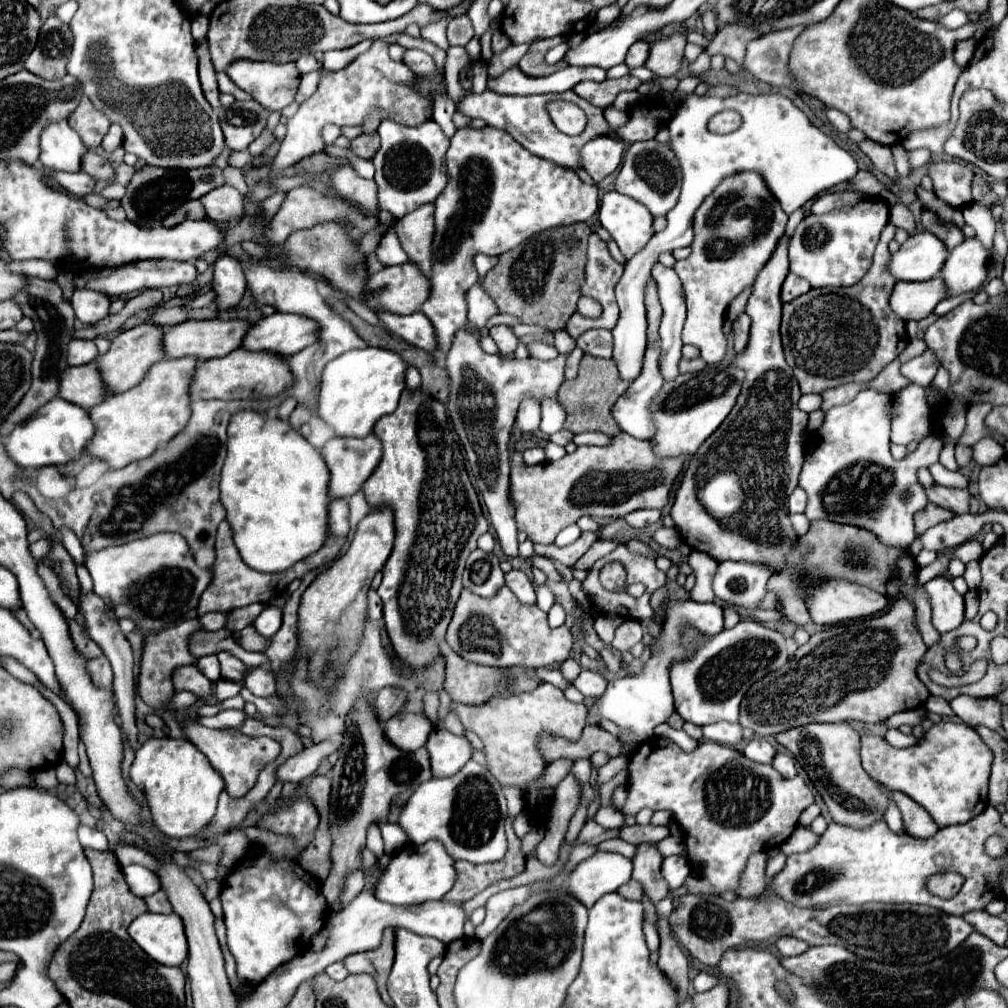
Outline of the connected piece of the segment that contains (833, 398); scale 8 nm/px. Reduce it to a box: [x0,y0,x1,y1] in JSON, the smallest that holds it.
[821,384,865,410]

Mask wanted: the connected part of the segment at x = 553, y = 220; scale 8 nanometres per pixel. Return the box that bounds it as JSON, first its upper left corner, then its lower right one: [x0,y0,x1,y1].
[421,126,599,364]

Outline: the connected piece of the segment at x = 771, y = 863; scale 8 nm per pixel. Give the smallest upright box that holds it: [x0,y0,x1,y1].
[765,850,787,880]

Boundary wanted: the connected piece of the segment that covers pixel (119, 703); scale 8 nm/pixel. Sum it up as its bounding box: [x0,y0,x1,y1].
[75,592,137,750]

